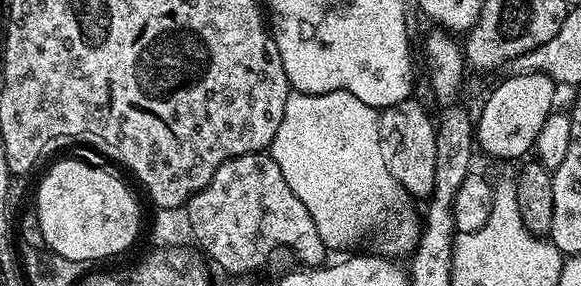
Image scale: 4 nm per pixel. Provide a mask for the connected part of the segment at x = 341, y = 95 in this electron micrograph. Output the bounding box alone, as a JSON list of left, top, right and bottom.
[268,89,419,255]

